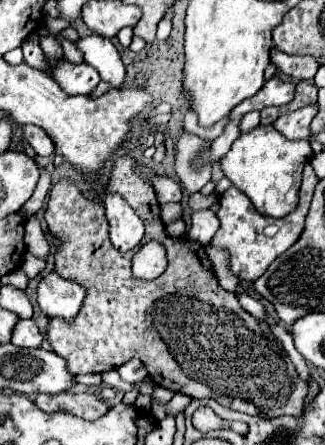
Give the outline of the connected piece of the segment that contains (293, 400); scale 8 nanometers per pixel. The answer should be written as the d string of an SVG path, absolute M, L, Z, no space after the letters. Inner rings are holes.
M129 155L119 157L115 161L113 173L109 177L109 189L113 193L123 195L123 199L135 209L135 213L145 223L145 237L141 239L139 247L147 241L155 239L165 245L169 265L163 275L153 281L137 279L131 273L131 257L135 251L117 251L109 241L109 225L105 219L105 209L99 199L85 199L81 197L79 189L69 181L59 181L51 189L51 199L47 201L45 221L53 237L61 241L59 253L55 255L55 271L61 277L73 279L87 289L87 297L77 313L75 321L67 327L65 321L59 317L51 317L47 325L47 341L53 347L55 355L67 361L67 369L73 375L77 373L103 373L109 369L117 369L127 363L131 357L139 357L143 367L147 369L149 377L165 389L175 393L185 393L193 399L215 399L221 405L241 411L247 415L275 419L281 415L295 415L303 413L303 403L307 397L307 383L299 379L289 355L285 353L281 341L271 333L265 321L255 319L249 315L237 301L237 297L219 287L213 265L205 255L205 247L191 239L171 239L165 235L163 221L159 217L159 203L155 197L153 187L149 181L135 173L137 161Z

